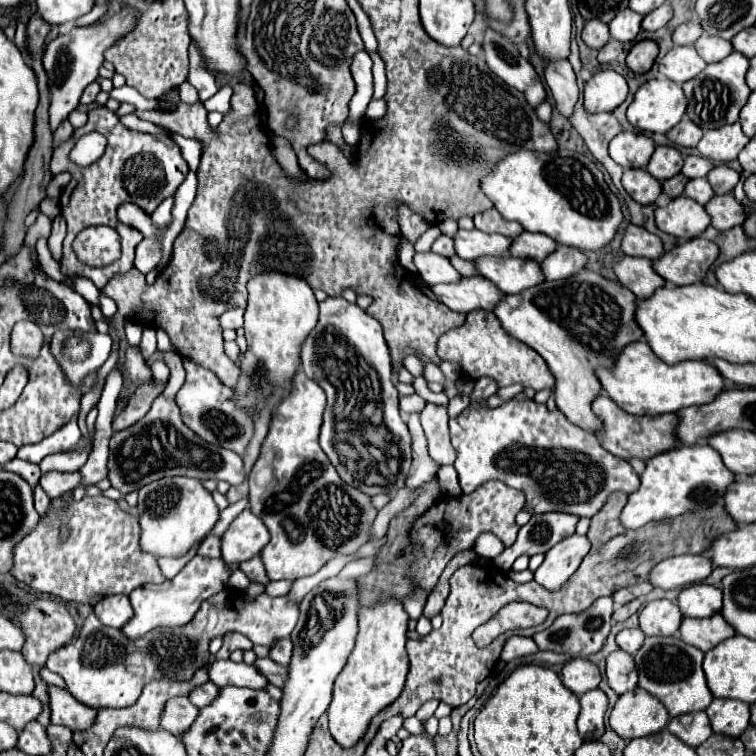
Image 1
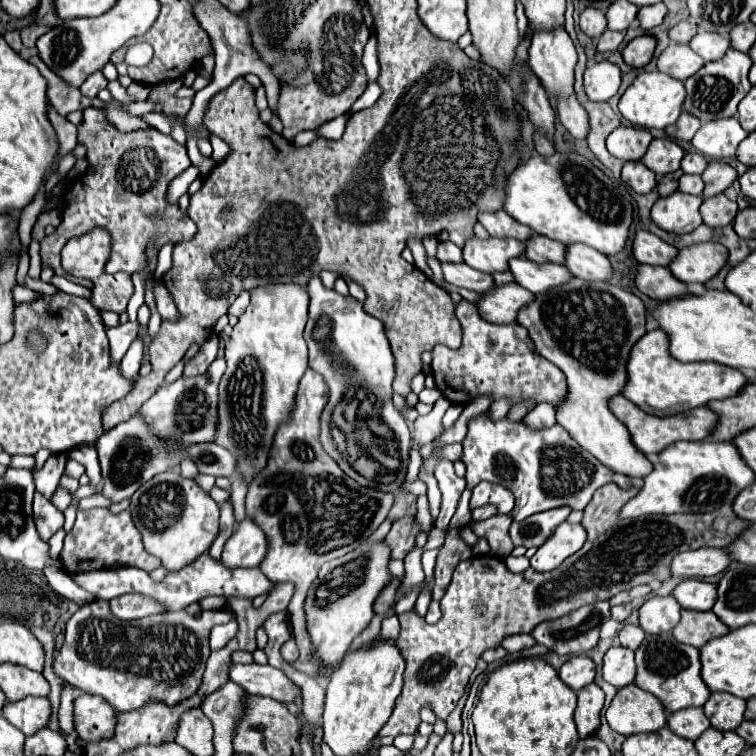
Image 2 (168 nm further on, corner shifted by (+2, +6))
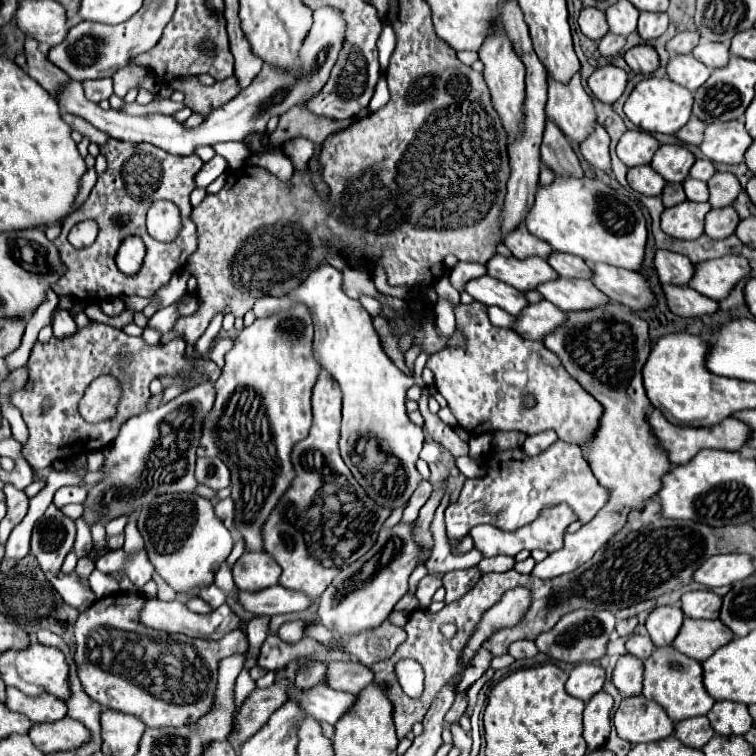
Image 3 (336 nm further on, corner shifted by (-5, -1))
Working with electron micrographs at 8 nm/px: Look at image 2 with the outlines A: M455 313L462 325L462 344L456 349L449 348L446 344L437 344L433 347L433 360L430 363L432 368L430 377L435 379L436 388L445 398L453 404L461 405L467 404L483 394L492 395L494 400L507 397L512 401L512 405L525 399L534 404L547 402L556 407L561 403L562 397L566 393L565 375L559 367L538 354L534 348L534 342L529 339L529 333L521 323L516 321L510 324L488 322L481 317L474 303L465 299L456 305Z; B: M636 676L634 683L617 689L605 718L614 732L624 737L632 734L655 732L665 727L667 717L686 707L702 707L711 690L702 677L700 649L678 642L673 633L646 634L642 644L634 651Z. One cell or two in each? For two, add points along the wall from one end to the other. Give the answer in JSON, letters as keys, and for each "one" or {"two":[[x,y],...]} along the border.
{"A":"one","B":{"two":[[634,682],[642,689],[648,691],[662,705],[667,715]]}}

